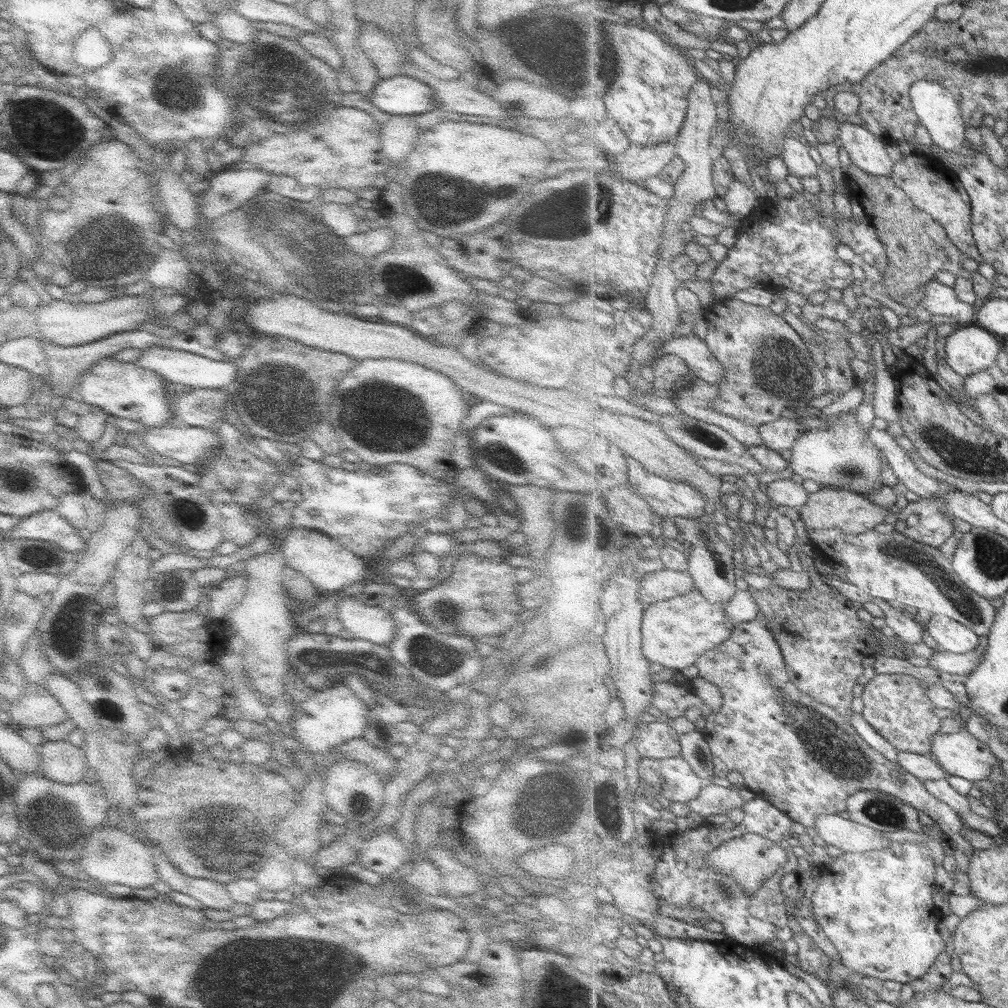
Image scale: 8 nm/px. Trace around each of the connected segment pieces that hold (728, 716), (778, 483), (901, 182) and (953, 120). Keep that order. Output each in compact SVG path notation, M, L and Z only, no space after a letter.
M764 616L736 625L731 638L721 646L705 652L695 666L699 669L701 677L718 687L723 695L722 708L718 713L707 717L704 732L714 752L714 783L729 785L729 775L732 772L740 772L747 780L747 788L758 797L770 800L772 804L789 813L810 832L814 830L820 816L848 810L849 798L856 792L888 792L940 823L951 850L957 849L968 857L974 856L977 849L970 844L970 840L964 838L967 824L957 810L934 796L924 781L914 776L914 773L907 772L901 765L872 748L838 709L815 700L793 684L781 645L772 630L769 630L769 623Z
M779 476L769 478L766 492L772 500L772 505L791 506L800 510L809 500L811 493L792 479Z
M914 153L903 156L903 159L895 164L892 178L918 208L928 212L938 223L945 225L952 242L962 249L966 257L975 259L978 264L985 262L986 258L978 248L973 230L973 201L958 174L946 168L933 156Z
M920 80L914 83L911 90L913 104L921 124L928 129L934 144L946 151L957 152L964 148L966 140L966 119L962 111L961 101L946 85L930 81Z

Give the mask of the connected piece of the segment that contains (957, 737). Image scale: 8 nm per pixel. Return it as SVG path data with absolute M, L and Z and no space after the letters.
M964 728L956 734L934 736L933 758L954 776L968 780L990 780L994 766L1001 764L992 750Z

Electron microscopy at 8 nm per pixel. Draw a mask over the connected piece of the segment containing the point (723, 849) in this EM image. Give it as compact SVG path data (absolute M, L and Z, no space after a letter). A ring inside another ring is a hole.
M750 833L744 837L733 838L723 843L718 849L714 849L710 853L710 862L714 868L718 868L720 874L732 876L750 894L754 894L764 886L764 882L768 882L770 877L774 876L776 872L780 872L788 864L788 851L764 835ZM752 866L754 866L754 878L752 878Z

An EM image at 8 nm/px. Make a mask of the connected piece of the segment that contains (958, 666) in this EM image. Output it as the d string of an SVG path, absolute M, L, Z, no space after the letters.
M976 649L967 654L955 654L954 652L940 651L930 659L930 666L943 674L971 675L984 661L986 651Z

